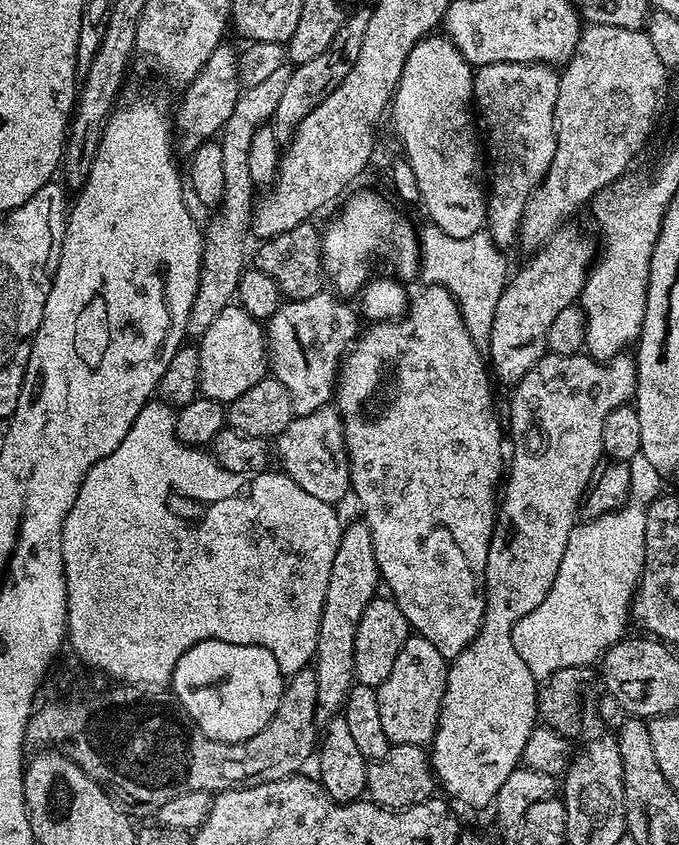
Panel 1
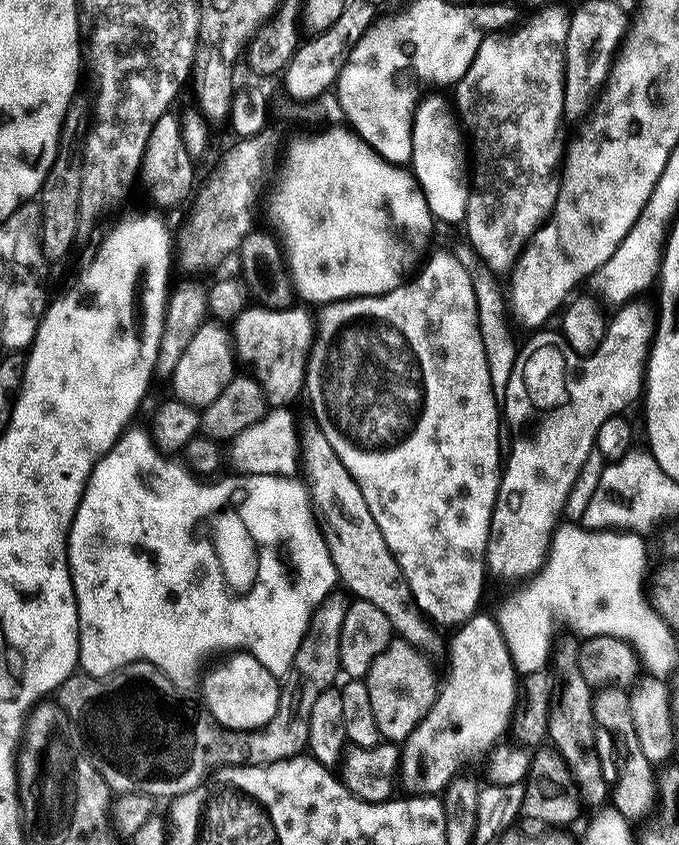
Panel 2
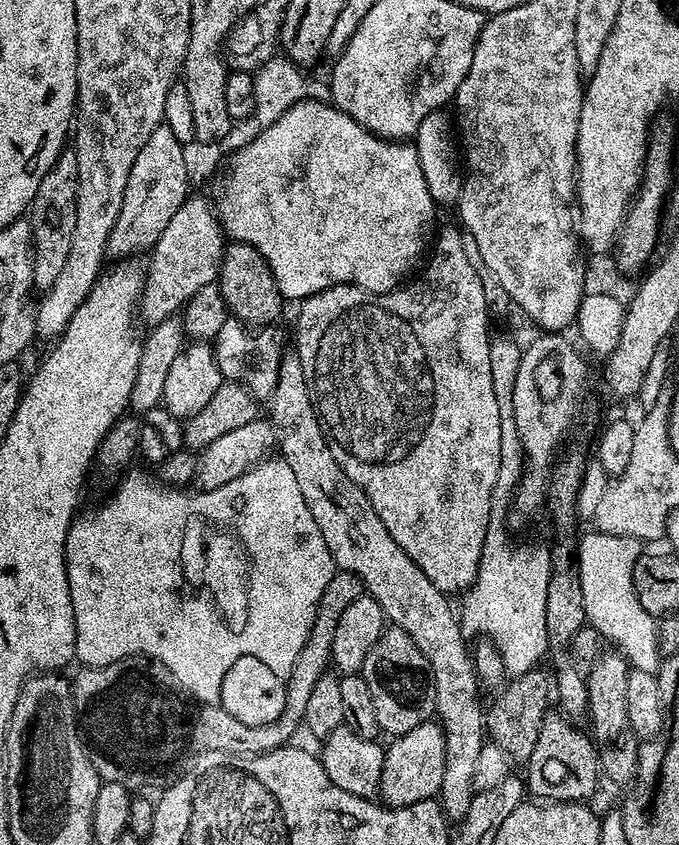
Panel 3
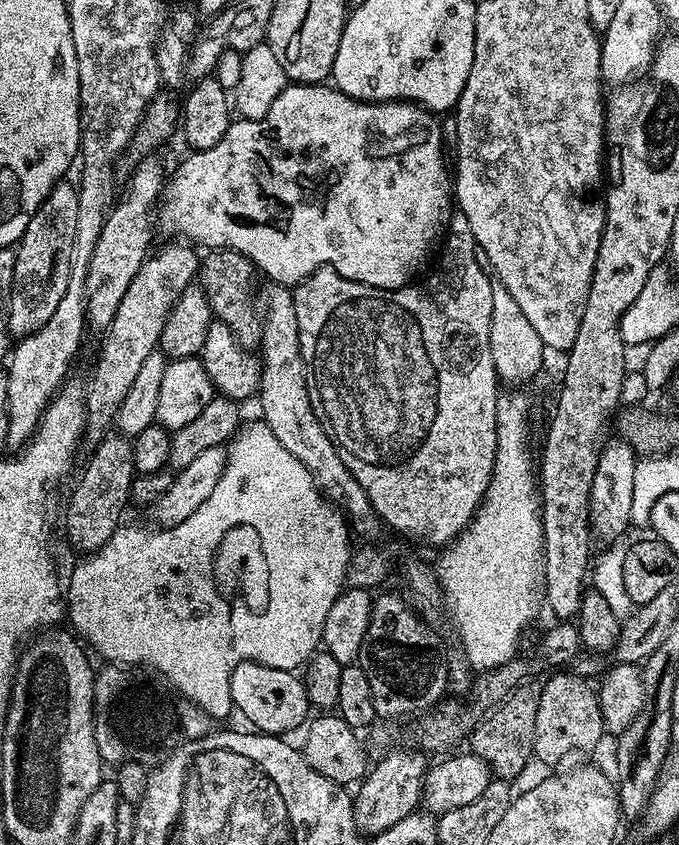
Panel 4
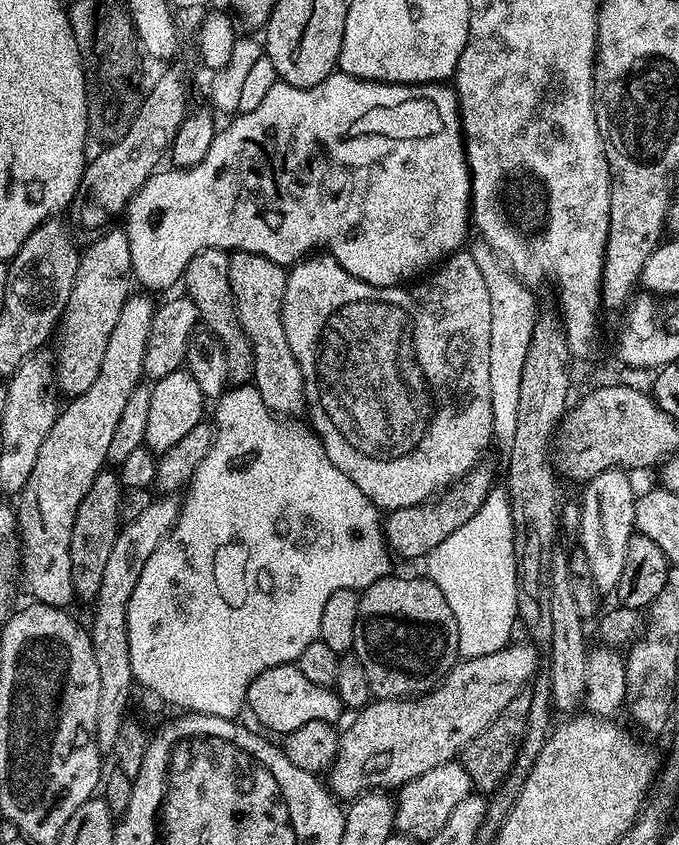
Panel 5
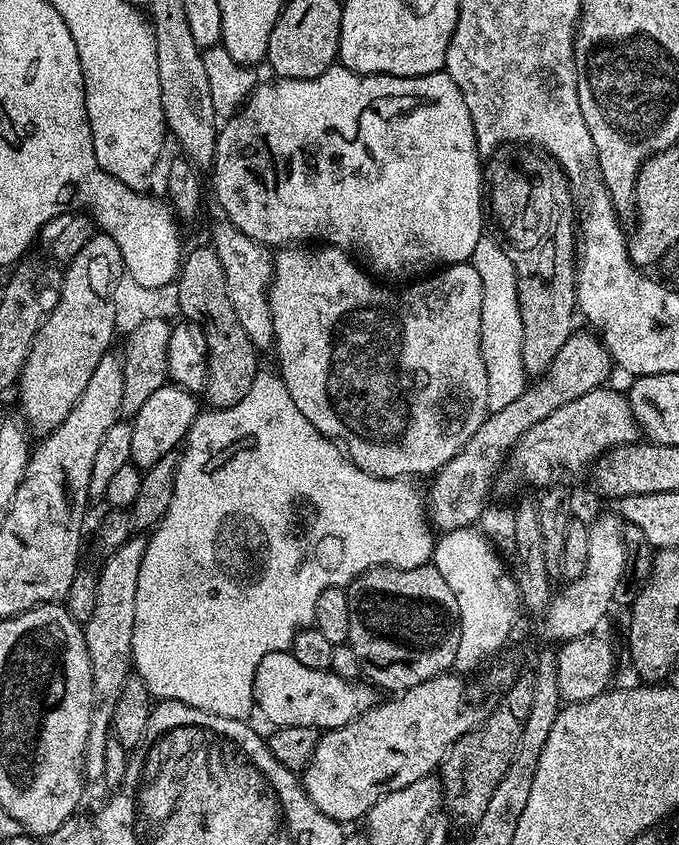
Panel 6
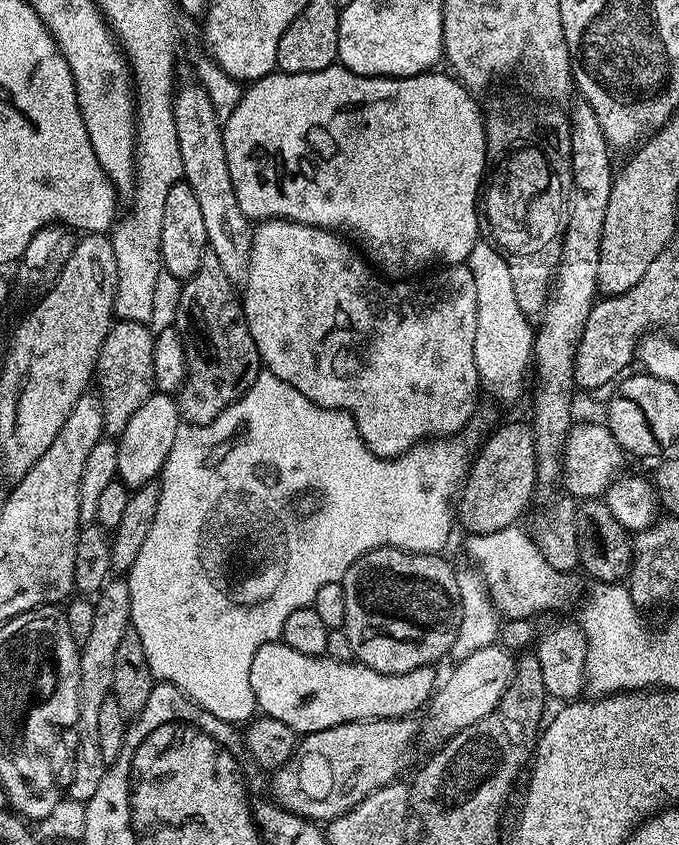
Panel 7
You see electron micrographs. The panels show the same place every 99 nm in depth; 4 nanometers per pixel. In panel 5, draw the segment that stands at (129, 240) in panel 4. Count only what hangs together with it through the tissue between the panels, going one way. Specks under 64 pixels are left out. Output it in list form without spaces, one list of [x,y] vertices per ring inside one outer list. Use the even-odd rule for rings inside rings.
[[[109,230],[87,245],[80,252],[80,265],[74,278],[74,290],[70,290],[70,302],[58,325],[60,353],[54,356],[54,372],[58,384],[72,396],[80,396],[94,383],[94,377],[106,358],[106,342],[118,323],[118,314],[128,301],[128,280],[133,279],[130,262],[130,242],[122,230]]]

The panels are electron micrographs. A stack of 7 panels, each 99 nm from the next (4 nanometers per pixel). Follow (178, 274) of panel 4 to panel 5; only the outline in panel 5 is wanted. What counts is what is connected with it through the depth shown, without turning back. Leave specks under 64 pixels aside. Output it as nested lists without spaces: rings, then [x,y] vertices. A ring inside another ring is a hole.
[[[140,294],[144,296],[129,295],[128,301],[122,306],[122,314],[118,314],[118,323],[114,326],[114,331],[110,333],[110,342],[106,342],[106,358],[102,358],[102,366],[98,369],[98,374],[94,377],[94,383],[90,386],[90,390],[86,390],[80,396],[72,396],[69,399],[69,404],[59,409],[54,426],[50,430],[50,434],[46,434],[46,442],[42,442],[42,450],[38,450],[38,462],[36,468],[32,472],[32,481],[24,487],[23,492],[19,493],[20,508],[15,509],[16,527],[18,529],[18,537],[20,536],[20,548],[18,547],[18,576],[24,579],[24,588],[28,592],[32,592],[31,599],[37,604],[49,604],[55,608],[67,609],[68,603],[73,603],[76,591],[74,590],[74,582],[70,574],[70,538],[68,537],[68,528],[62,526],[59,528],[56,524],[51,524],[50,521],[44,520],[44,512],[40,509],[40,500],[64,500],[64,524],[71,526],[74,522],[74,514],[78,510],[78,502],[82,502],[85,490],[88,485],[94,482],[94,478],[102,469],[109,463],[108,451],[110,450],[110,441],[114,438],[114,429],[118,426],[118,418],[122,415],[123,408],[126,407],[126,402],[130,398],[130,394],[136,388],[137,384],[141,383],[144,376],[144,355],[146,354],[146,342],[150,338],[150,322],[154,318],[157,305],[152,304],[153,297],[148,294]]]

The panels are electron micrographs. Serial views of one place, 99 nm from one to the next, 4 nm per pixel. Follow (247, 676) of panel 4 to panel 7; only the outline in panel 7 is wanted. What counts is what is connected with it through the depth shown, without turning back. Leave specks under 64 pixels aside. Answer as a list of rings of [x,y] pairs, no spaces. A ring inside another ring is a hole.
[[[283,642],[275,644],[267,644],[258,650],[258,654],[254,654],[254,662],[250,666],[250,686],[254,690],[254,698],[256,699],[256,707],[263,715],[274,718],[278,722],[286,722],[286,726],[290,726],[297,734],[307,734],[317,732],[318,730],[326,730],[333,728],[339,724],[349,724],[355,720],[394,720],[397,718],[407,717],[409,714],[415,713],[415,708],[422,709],[429,703],[430,697],[433,695],[434,689],[437,687],[438,679],[432,673],[431,667],[420,668],[418,671],[407,672],[406,674],[382,674],[378,670],[370,670],[362,663],[349,662],[346,660],[333,660],[331,656],[325,654],[323,656],[311,656],[310,654],[298,654],[298,650],[294,650],[290,645]]]

